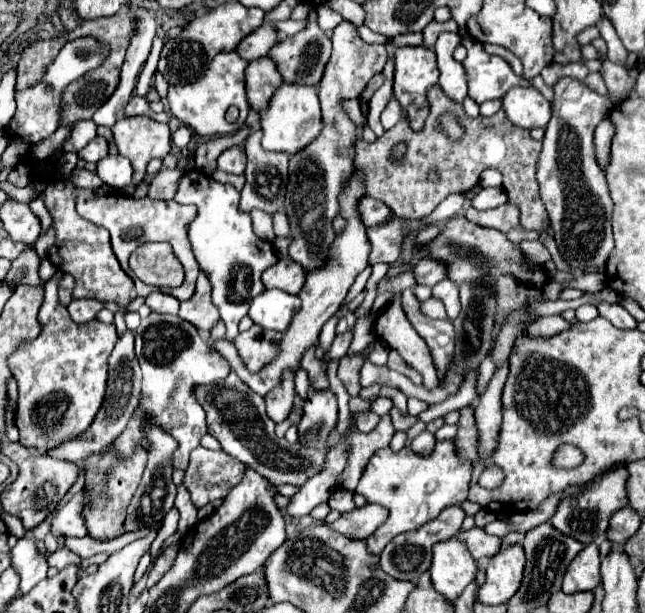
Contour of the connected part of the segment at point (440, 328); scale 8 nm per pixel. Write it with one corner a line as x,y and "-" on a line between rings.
412,290
402,292
402,308
404,308
410,324
426,340
426,344
432,352
435,367
438,368
438,378
441,384
446,366
450,364
452,354
454,354
454,346
456,346
452,322
450,320
432,320
428,316
424,316
420,310
420,302

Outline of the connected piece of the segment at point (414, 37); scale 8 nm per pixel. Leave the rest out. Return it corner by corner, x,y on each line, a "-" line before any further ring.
416,32
416,34
398,34
398,36
390,38
388,44
394,44
394,46
416,46
416,44
422,44
422,34
420,32

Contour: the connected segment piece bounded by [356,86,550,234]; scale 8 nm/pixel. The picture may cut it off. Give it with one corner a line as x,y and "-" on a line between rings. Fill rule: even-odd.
432,86
428,90
428,100
430,100
430,116
426,120
426,126
422,132
414,132
408,124
408,120
400,120
392,130
384,132
374,144
368,144
364,140
360,140
356,144
356,162
358,166
362,166
362,172
364,172
364,178
366,178
366,194
384,202
396,216
402,216
402,218
422,218
422,216
428,216
446,196
454,194
454,192
470,192
476,184
478,184
478,178
480,178
480,172
486,170
486,168
496,168
502,172
504,176
504,190
508,194
508,202
510,204
516,204
520,208
520,220
522,220
522,226
526,230
536,230
538,234
550,226
550,216
546,214
546,208
540,200
540,194
538,194
538,182
536,182
536,162
538,162
538,154
540,154
540,148
542,148
542,142
534,140
530,136
528,130
522,130
514,124
510,124
510,120
506,118
504,110
498,110
494,116
490,118
468,118
462,110
462,104
456,104
452,102
440,86
-
442,114
454,114
458,116
460,120
460,126
464,128
464,136
460,140
450,140
446,138
446,134
440,132
440,144
438,144
438,126
436,126
436,116
442,116
-
396,144
406,144
406,154
402,160
392,160
392,148
-
430,168
438,168
440,170
440,182
434,184
426,178
428,170

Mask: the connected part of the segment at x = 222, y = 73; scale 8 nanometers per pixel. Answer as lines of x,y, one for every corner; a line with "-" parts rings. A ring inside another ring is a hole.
236,50
232,52
224,52
224,54
218,54
204,78
200,78
198,82
194,84
178,84
178,86
168,86
168,104
170,104
170,110
172,114
186,126
190,126
194,132
198,132
200,136
222,136
222,134
232,134
236,132
246,116
248,116
248,102
246,102
246,88
244,88
244,70
246,70
248,62
242,60
238,56
-
230,106
236,106
240,110
240,116
234,124
226,122
224,114

